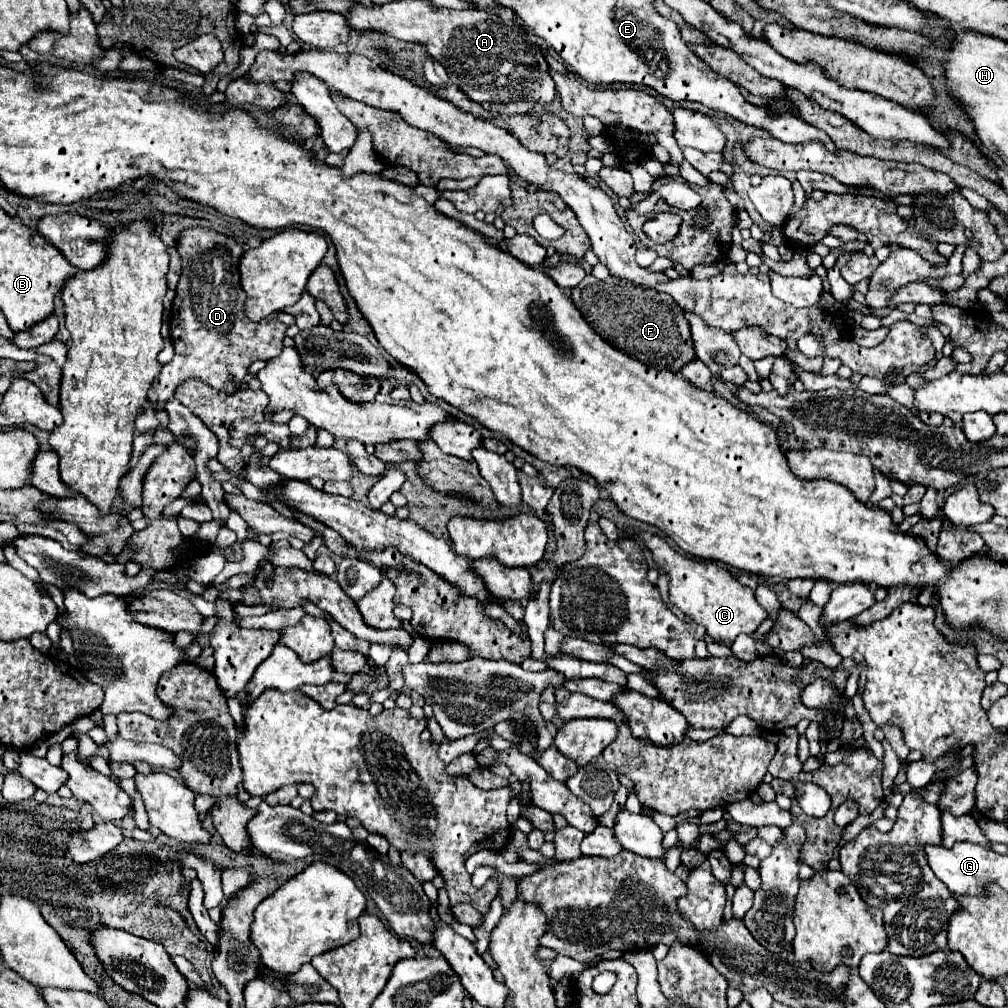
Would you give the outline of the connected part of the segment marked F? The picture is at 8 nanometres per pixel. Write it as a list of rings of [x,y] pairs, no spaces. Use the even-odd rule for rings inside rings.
[[[586,275],[574,289],[572,301],[590,323],[590,327],[604,337],[612,347],[626,353],[628,357],[656,369],[668,369],[678,373],[686,363],[696,359],[692,349],[692,335],[682,307],[666,293],[652,291],[632,281],[612,277],[612,281],[598,281]],[[612,303],[612,309],[600,309]]]

